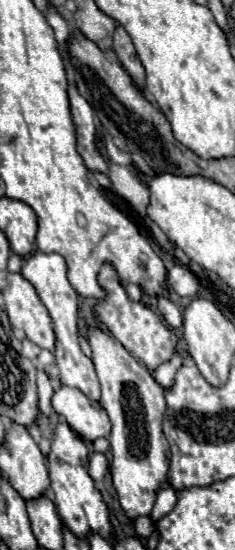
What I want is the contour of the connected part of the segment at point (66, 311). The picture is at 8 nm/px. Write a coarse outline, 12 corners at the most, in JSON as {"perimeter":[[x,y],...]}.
{"perimeter":[[30,254],[20,274],[48,308],[66,386],[100,400],[78,344],[78,292],[60,254]]}

